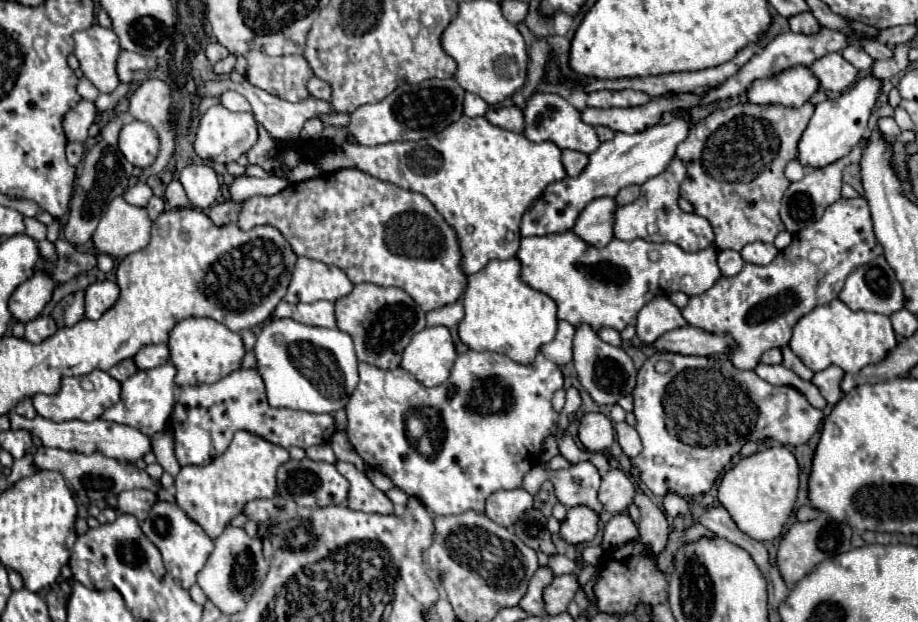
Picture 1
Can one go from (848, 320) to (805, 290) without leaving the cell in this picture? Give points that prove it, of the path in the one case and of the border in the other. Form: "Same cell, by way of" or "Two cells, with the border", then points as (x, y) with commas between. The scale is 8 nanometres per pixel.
Two cells, with the border (789, 345), (795, 324), (805, 314), (809, 314), (813, 308), (829, 304), (829, 302), (839, 297)

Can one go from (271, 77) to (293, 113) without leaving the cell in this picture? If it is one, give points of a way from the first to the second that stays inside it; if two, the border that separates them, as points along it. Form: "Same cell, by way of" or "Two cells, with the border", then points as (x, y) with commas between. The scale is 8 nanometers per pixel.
Two cells, with the border (254, 86), (287, 102), (297, 103), (305, 101), (307, 98)

